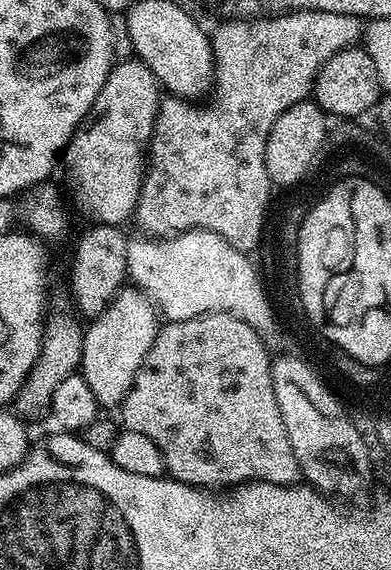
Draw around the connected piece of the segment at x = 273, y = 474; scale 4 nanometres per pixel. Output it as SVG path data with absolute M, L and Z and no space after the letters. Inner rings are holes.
M214 311L208 315L189 317L185 321L167 321L160 326L157 337L145 353L145 361L129 389L129 393L123 398L121 412L123 411L122 426L133 433L141 433L149 437L161 449L167 466L166 474L178 481L187 483L191 487L204 489L217 489L221 483L226 485L238 485L241 483L283 483L283 471L300 471L299 462L293 453L293 445L289 441L289 433L285 429L285 421L281 417L281 409L277 405L277 397L273 393L273 377L271 376L272 356L266 343L260 339L259 334L252 327L245 325L237 317L233 317L227 311Z

